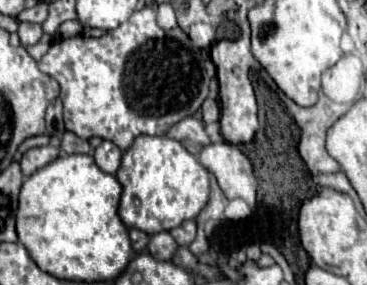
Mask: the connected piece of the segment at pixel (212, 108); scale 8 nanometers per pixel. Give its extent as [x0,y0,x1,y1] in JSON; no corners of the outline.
[201,98,219,124]

